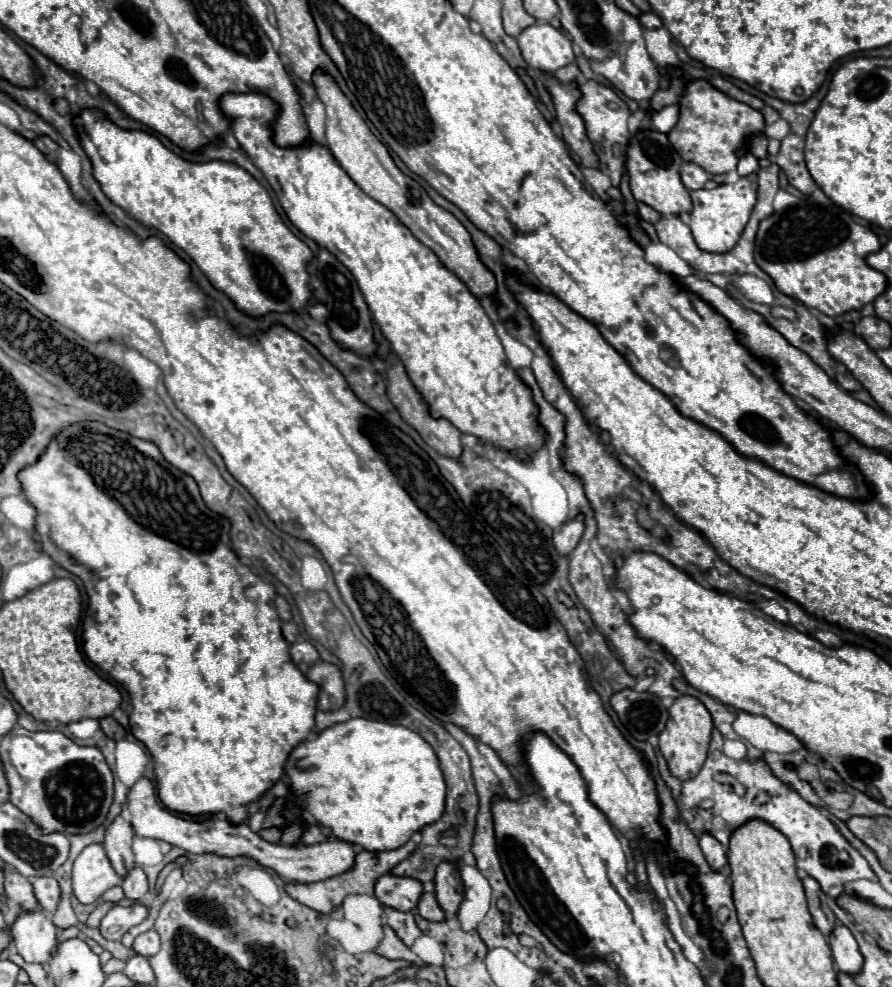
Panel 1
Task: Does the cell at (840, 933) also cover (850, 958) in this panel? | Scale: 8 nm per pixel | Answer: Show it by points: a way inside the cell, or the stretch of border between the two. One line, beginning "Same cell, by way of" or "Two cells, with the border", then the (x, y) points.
Same cell, by way of (851, 952)

